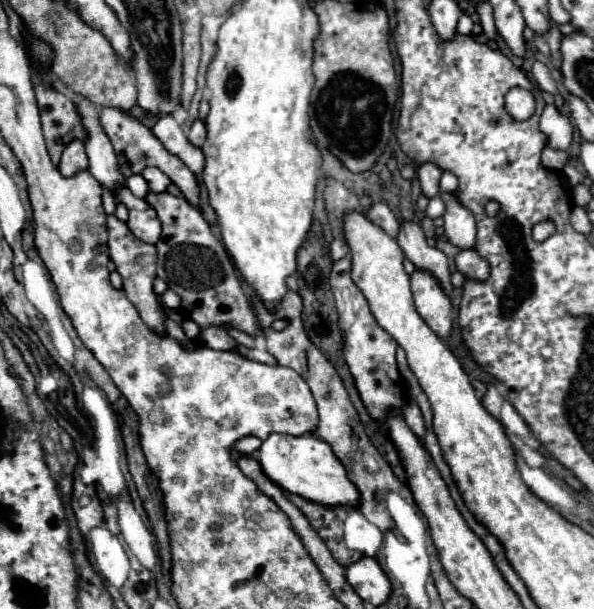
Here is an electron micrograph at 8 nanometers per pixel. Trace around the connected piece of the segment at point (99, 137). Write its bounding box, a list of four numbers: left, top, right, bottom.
[74,96,126,196]

